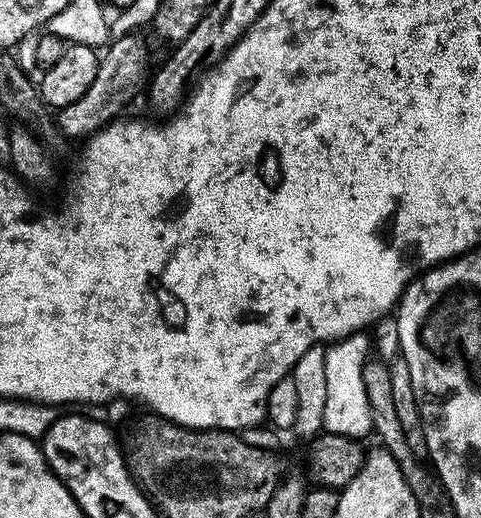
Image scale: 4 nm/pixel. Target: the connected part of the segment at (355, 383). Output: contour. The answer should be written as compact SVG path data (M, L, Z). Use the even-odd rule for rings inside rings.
M365 331L354 332L343 340L335 340L328 348L328 403L324 418L332 434L361 441L374 428L374 412L370 409L370 392L366 389L366 359L370 356L370 340Z

